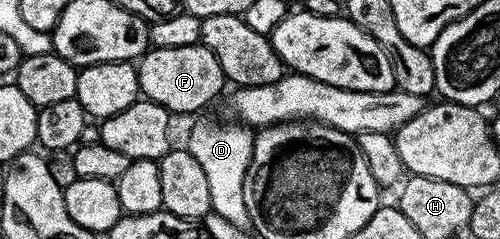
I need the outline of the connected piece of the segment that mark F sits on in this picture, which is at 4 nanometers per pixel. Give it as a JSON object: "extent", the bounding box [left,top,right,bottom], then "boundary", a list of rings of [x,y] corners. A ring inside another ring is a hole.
{"extent":[138,43,225,115],"boundary":[[[201,43],[189,47],[151,47],[138,58],[139,91],[146,100],[165,107],[172,115],[203,109],[225,86],[221,63]]]}

